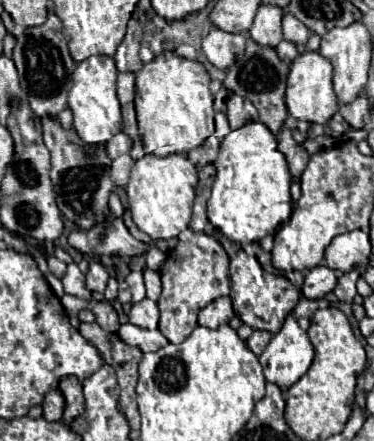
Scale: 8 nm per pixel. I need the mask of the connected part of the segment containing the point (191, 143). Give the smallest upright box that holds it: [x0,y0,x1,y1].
[134,52,229,156]

